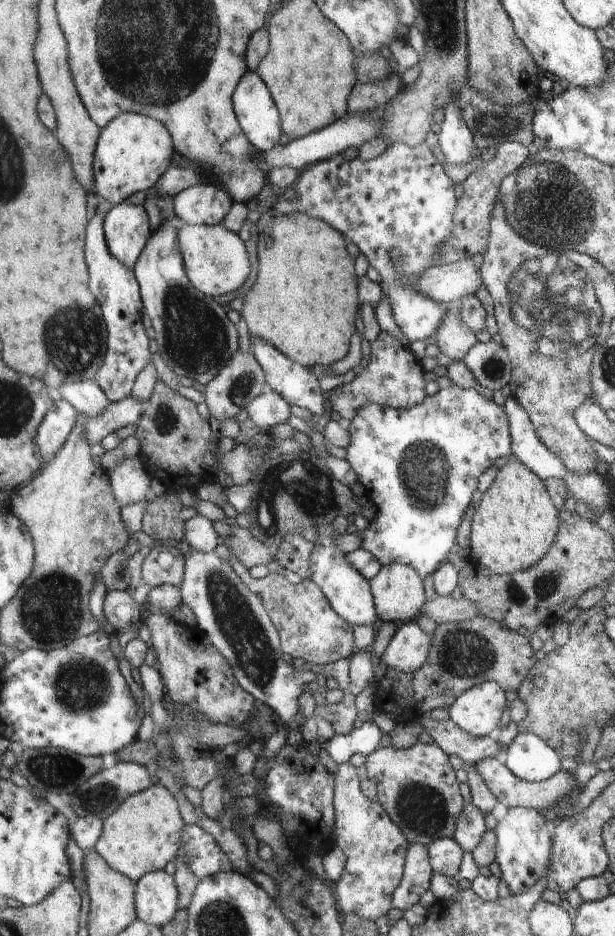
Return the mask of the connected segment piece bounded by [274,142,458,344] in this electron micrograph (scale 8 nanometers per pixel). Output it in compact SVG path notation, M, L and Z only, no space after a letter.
M426 142L418 147L394 143L388 144L388 148L381 155L371 160L365 161L359 157L346 160L342 155L338 155L314 163L300 172L294 184L297 194L295 199L279 198L274 207L287 215L298 211L327 220L332 228L344 233L348 240L358 246L379 274L378 282L383 296L388 298L394 320L410 344L415 340L426 341L428 336L432 336L442 326L450 310L447 305L426 296L414 284L418 284L426 270L439 264L439 250L450 235L455 208L458 206L454 186L456 184L446 176L442 164L430 154Z

